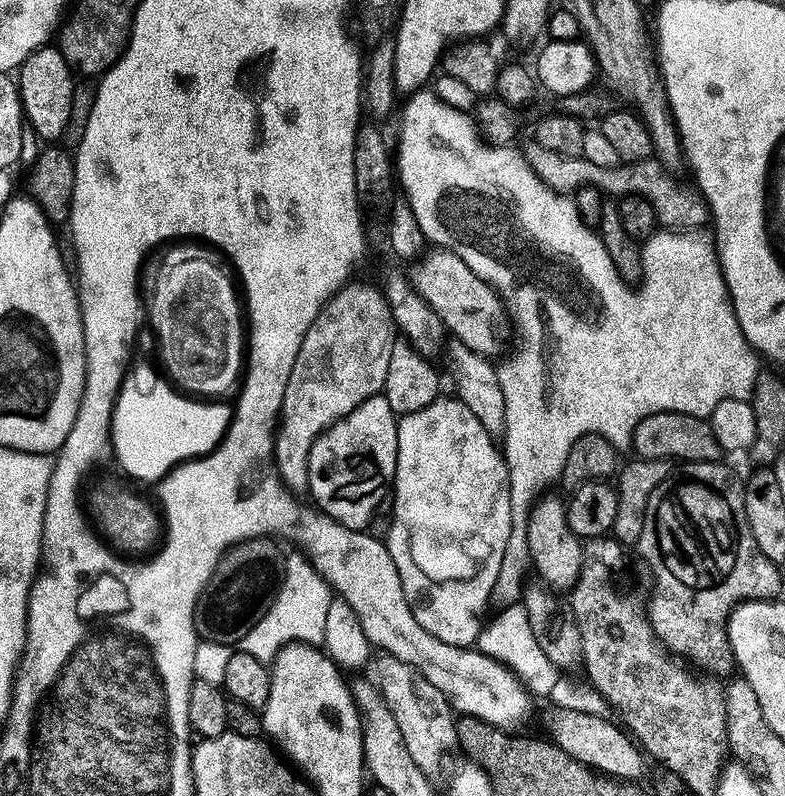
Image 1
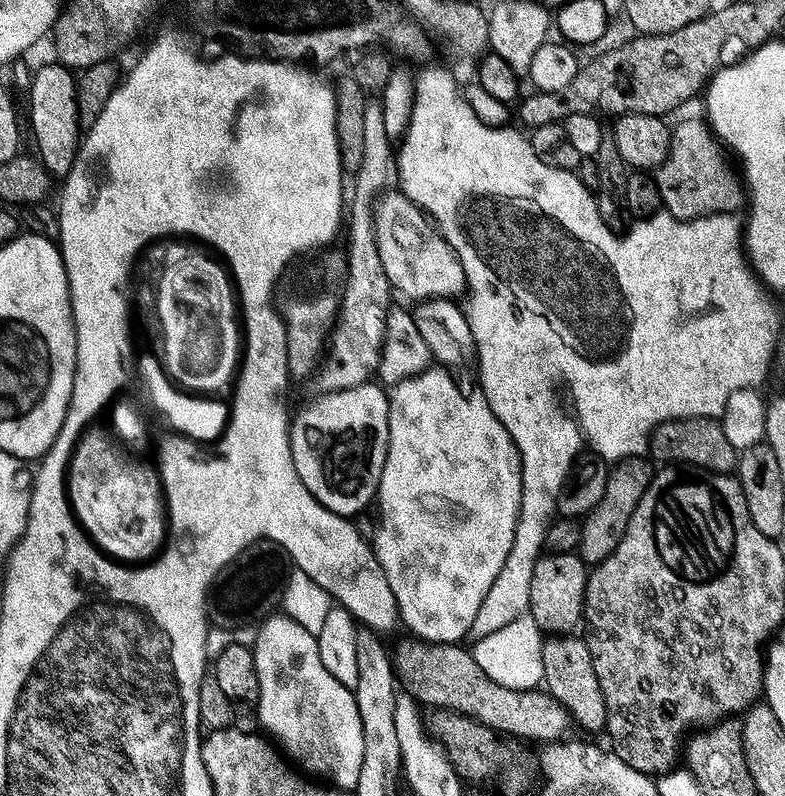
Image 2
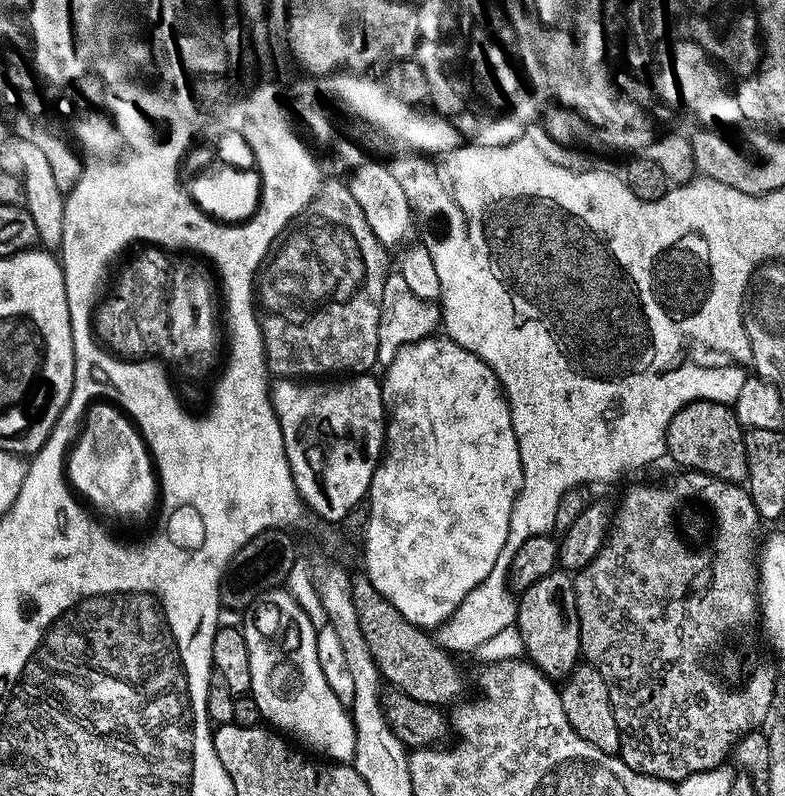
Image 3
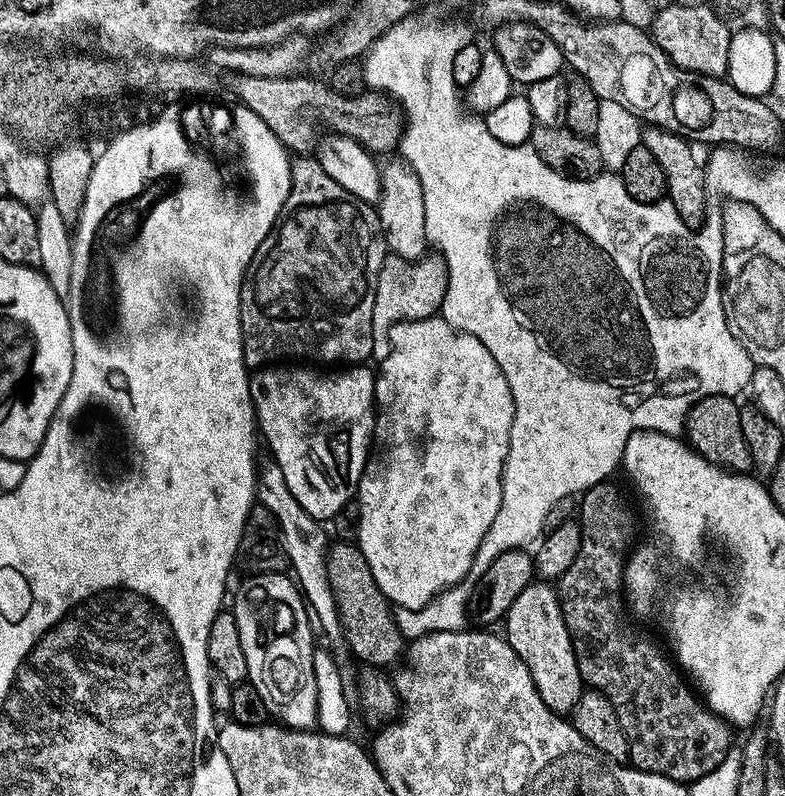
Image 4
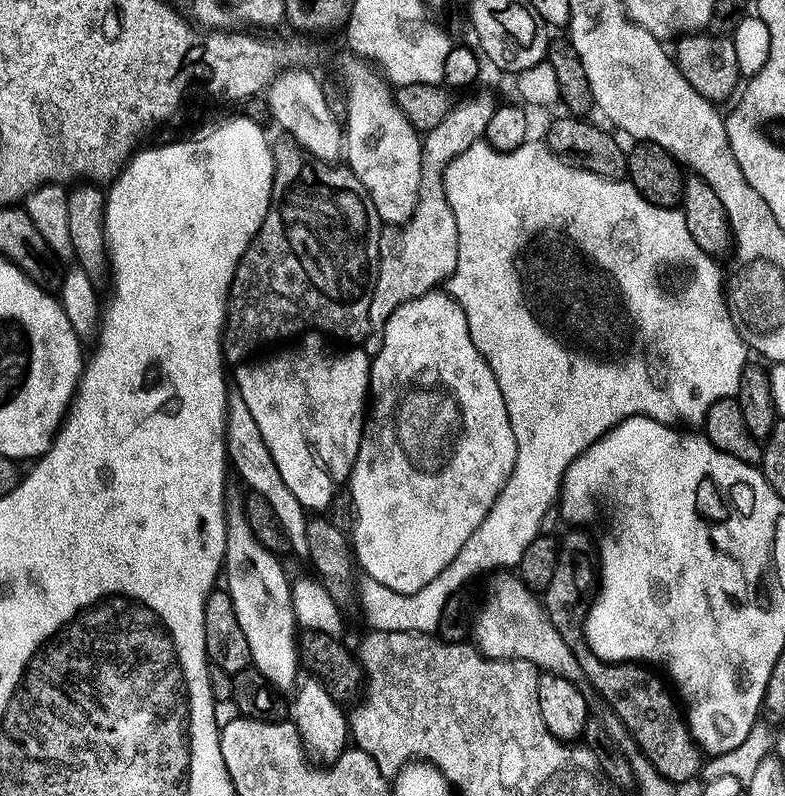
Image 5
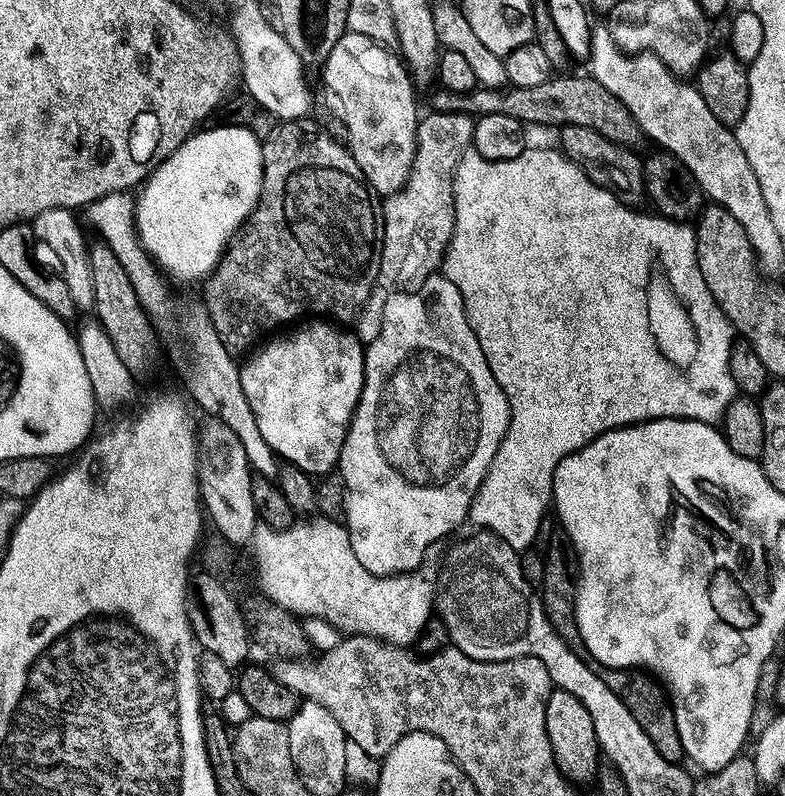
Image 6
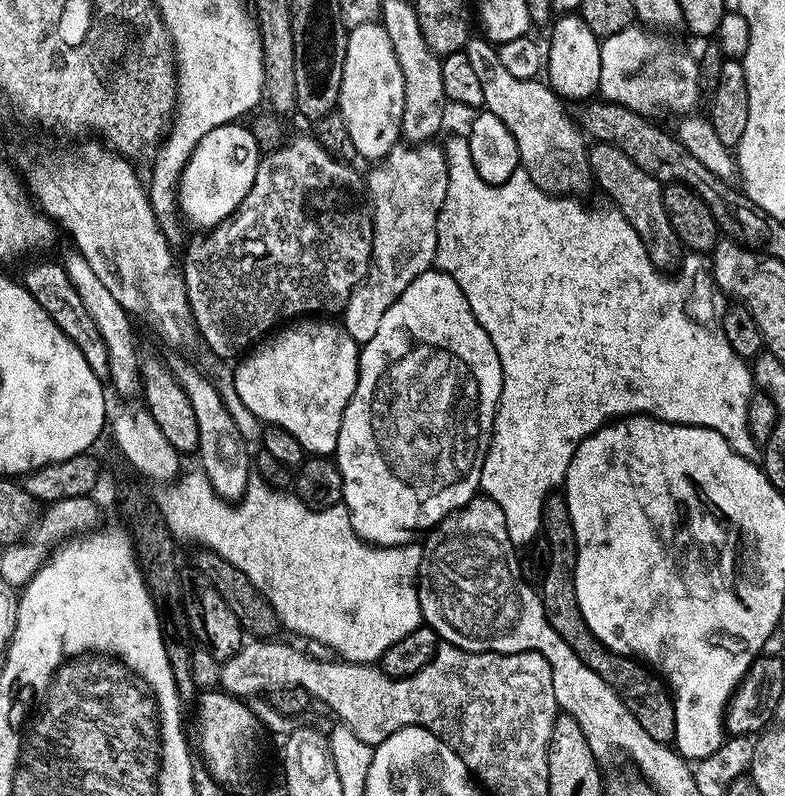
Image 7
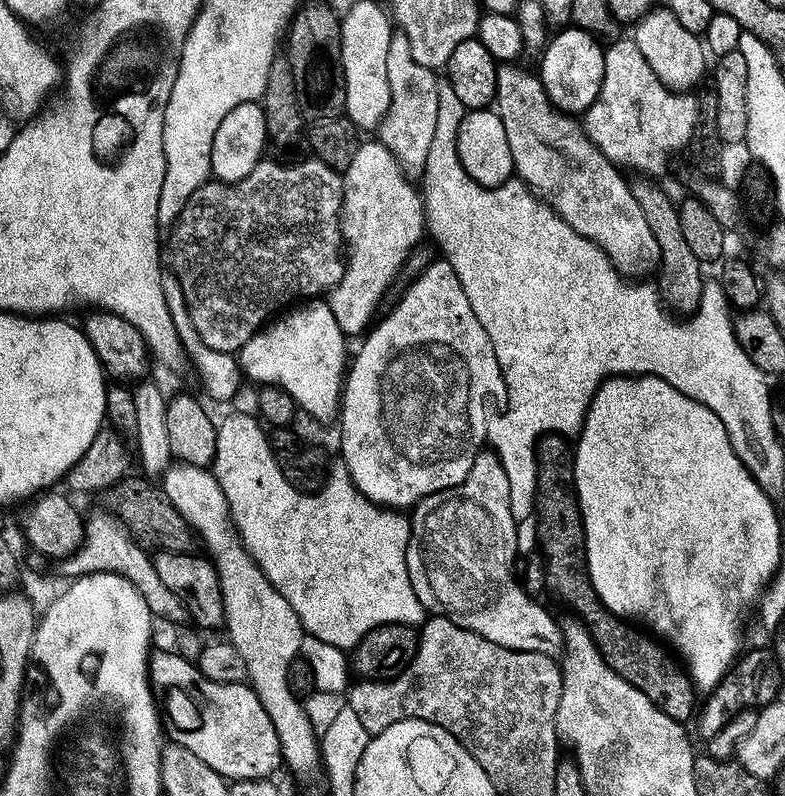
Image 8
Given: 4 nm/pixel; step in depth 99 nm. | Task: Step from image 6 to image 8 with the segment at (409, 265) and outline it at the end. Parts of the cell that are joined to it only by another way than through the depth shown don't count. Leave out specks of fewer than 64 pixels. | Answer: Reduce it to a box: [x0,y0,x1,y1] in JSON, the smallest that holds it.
[326,138,426,337]

